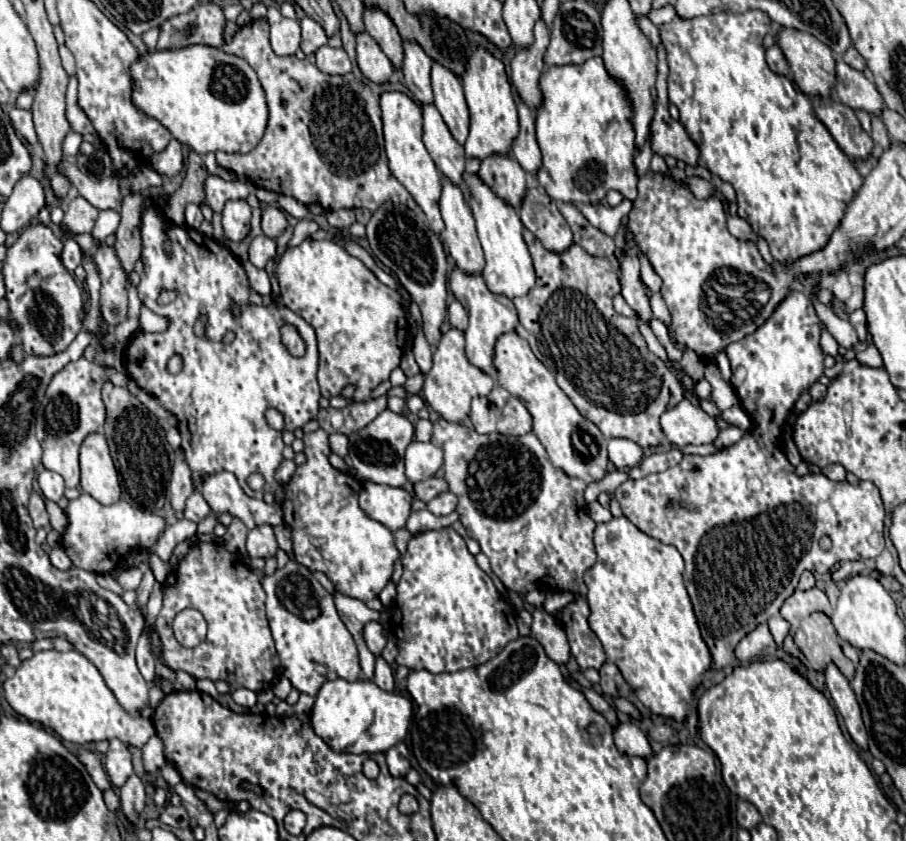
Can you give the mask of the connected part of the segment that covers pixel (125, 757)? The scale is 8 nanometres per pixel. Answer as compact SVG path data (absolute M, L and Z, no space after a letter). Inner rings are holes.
M113 739L109 745L109 751L105 755L105 769L113 787L123 787L123 783L133 775L131 753L119 739Z

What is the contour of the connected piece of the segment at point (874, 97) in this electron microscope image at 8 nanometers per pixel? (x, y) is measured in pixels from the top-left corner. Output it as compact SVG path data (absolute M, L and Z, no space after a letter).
M837 57L837 83L833 85L833 93L841 99L841 103L849 105L851 109L863 109L881 115L883 99L877 91L877 87L857 69L849 67L845 61L839 61Z

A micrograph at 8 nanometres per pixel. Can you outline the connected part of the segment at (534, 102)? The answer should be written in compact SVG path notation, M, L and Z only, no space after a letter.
M543 19L535 23L535 41L529 47L517 47L515 57L511 61L511 81L517 87L519 97L529 107L539 107L543 97L539 89L539 77L545 67L543 55L549 45L549 29Z

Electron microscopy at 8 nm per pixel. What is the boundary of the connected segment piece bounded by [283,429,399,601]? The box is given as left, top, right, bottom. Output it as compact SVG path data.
M323 429L303 437L307 461L297 467L295 475L285 485L283 519L293 533L297 563L311 571L329 575L335 589L343 595L369 601L375 599L391 579L393 561L399 557L399 551L395 547L393 533L359 509L357 495L361 491L361 483L353 475L337 471L327 461L327 455L331 453L327 437L329 435Z

